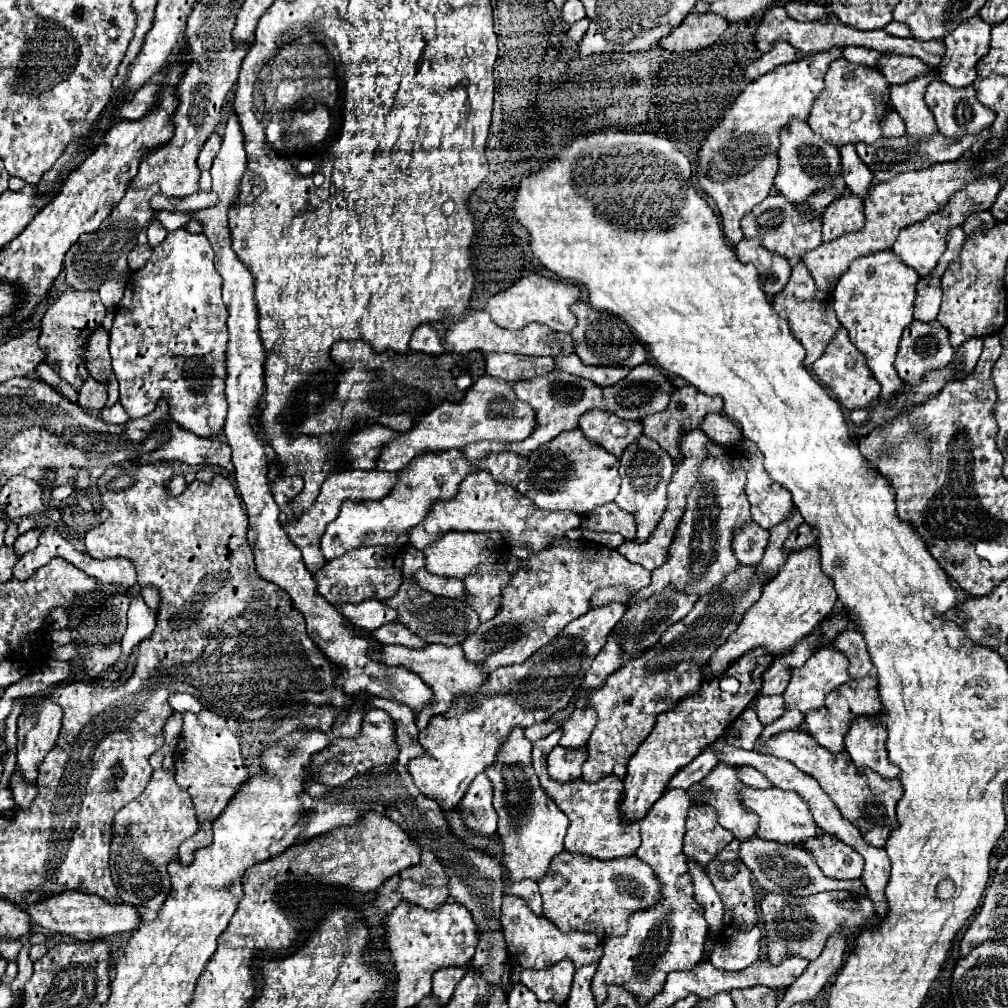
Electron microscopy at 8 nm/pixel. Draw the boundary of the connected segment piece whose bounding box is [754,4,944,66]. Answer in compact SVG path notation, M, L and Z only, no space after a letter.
M774 4L774 8L768 8L766 14L762 16L756 34L754 34L754 44L758 48L758 52L768 52L772 48L774 40L786 40L790 42L796 50L804 52L804 54L812 54L812 52L826 52L830 48L844 48L844 46L866 46L866 48L874 48L878 52L896 52L896 54L906 54L906 56L916 56L922 62L926 62L928 66L938 66L942 56L944 56L944 42L942 40L928 40L928 42L920 42L920 40L912 40L912 38L894 38L888 36L884 30L854 30L846 24L830 24L830 22L796 22L792 20L782 4Z

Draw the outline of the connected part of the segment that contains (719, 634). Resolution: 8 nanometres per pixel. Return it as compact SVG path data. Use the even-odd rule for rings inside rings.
M738 564L736 572L730 572L726 580L722 580L722 588L714 592L714 596L702 596L688 612L688 616L676 624L672 624L662 634L662 652L660 644L644 652L640 658L630 660L624 668L618 668L598 690L590 690L586 700L596 710L598 722L590 736L588 760L582 768L584 782L596 782L608 774L616 764L628 764L630 756L638 750L638 746L648 738L656 724L656 716L674 708L684 696L694 694L702 676L698 676L698 668L708 664L710 656L728 640L728 636L738 628L746 610L758 602L764 576L758 572L758 566L750 568L746 564ZM658 656L678 656L678 662L666 666ZM658 664L658 666L656 666Z

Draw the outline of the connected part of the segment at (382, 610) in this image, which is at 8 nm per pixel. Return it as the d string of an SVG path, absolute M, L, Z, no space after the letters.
M362 600L362 604L344 604L340 608L342 616L346 616L348 624L366 632L380 628L382 624L396 622L396 610L388 608L380 600Z

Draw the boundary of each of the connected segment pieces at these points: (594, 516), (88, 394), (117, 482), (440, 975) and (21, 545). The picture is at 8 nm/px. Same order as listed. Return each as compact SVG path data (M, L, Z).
M614 502L604 504L602 508L594 508L594 512L584 514L580 526L590 528L590 530L598 530L598 532L618 532L626 540L632 540L636 536L634 516L620 510Z
M92 376L86 378L86 384L78 390L78 394L80 394L80 404L86 408L94 408L94 410L104 408L106 398L108 398L106 386L102 382L92 380Z
M124 474L124 476L118 476L118 478L110 480L110 482L108 482L108 488L116 492L116 490L126 490L126 488L130 488L130 484L134 484L134 478L128 476L128 474Z
M452 966L452 968L442 968L442 970L434 972L434 976L432 976L432 994L446 1004L452 998L456 984L462 980L466 970L468 970L466 966L460 966L460 968Z
M30 530L30 532L22 534L22 536L18 536L18 538L16 538L16 542L14 542L16 558L20 558L22 554L26 554L26 552L34 550L34 548L38 546L38 536L40 536L40 530Z

